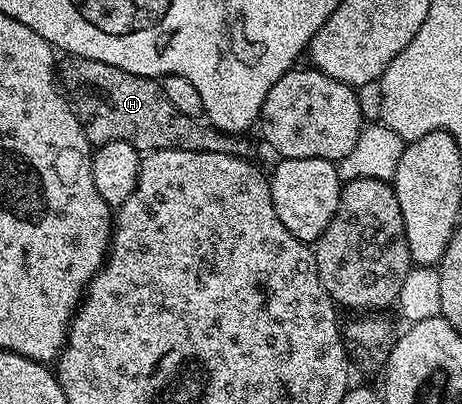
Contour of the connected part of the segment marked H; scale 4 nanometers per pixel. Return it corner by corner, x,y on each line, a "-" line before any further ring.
68,57
59,64
58,83
63,94
74,104
76,116
84,126
89,144
126,141
133,143
141,153
213,151
241,157
249,154
248,143
239,134
217,131
207,122
186,117
186,113
178,113
178,109
170,105
159,82
147,75
126,73
102,61

